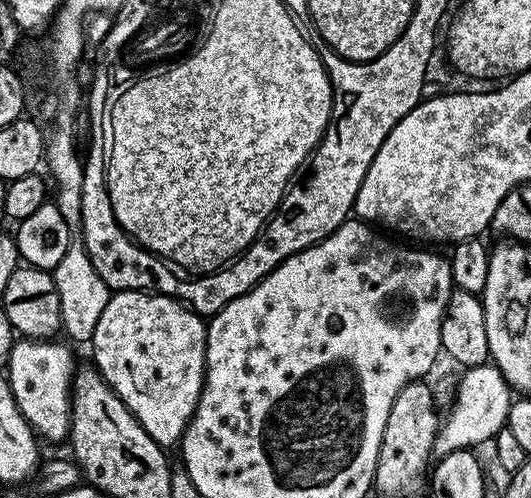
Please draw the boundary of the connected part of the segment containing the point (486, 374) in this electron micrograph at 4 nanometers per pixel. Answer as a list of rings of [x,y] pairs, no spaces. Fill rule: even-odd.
[[[489,362],[480,364],[477,368],[469,368],[459,377],[456,398],[451,407],[447,409],[448,417],[443,417],[440,430],[436,433],[436,447],[434,449],[437,457],[445,456],[451,452],[457,452],[463,448],[475,449],[475,444],[484,444],[491,441],[499,434],[508,423],[508,411],[514,399],[513,389],[508,387],[504,375],[496,369],[496,365]]]

